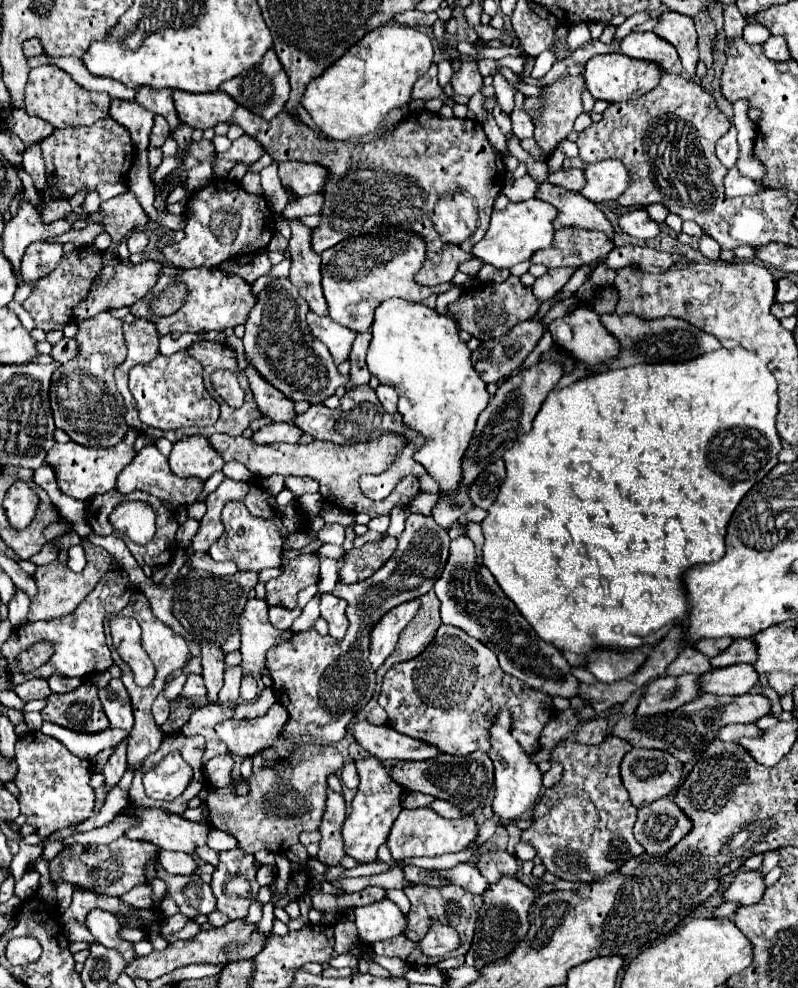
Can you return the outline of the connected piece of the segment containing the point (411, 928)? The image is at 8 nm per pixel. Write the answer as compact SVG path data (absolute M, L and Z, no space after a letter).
M406 886L404 894L410 900L410 912L408 912L408 932L406 938L410 938L412 942L420 942L426 934L428 928L432 926L432 920L438 920L442 924L452 924L456 928L456 932L460 934L460 948L458 948L458 956L464 956L470 950L472 938L474 938L474 928L476 928L476 920L478 920L478 910L484 904L482 896L476 896L460 886L444 886L444 888L430 888L430 886Z

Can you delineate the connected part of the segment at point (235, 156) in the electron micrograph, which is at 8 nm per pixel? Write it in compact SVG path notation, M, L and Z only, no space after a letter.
M244 134L242 138L234 140L232 142L232 148L224 154L216 154L216 166L214 166L214 174L220 176L220 178L226 178L228 176L228 170L242 162L246 166L254 164L256 160L260 160L264 156L264 148L262 144L254 138L254 136L248 136Z

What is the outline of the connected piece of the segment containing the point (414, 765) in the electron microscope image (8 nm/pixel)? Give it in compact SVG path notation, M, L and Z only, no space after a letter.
M472 752L472 756L452 756L452 754L440 754L432 760L422 762L408 762L408 760L386 760L382 762L388 776L404 786L406 790L418 790L432 794L436 798L450 800L452 804L464 808L466 814L472 814L478 806L486 802L486 796L490 794L492 780L494 780L494 768L492 760L484 752Z

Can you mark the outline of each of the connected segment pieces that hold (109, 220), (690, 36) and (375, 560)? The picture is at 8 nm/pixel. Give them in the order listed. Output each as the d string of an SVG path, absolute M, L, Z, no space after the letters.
M130 190L112 200L102 202L100 210L104 212L102 224L106 226L106 232L112 236L114 244L120 244L132 230L140 230L148 224L148 218L136 194Z
M662 12L660 22L654 28L654 32L676 46L684 70L688 72L690 78L694 78L696 66L700 62L698 34L696 34L694 20L690 16L678 14L678 12Z
M384 536L380 542L366 542L360 548L352 548L344 554L342 566L338 570L340 582L354 584L372 576L372 572L380 570L392 552L396 550L398 540L394 536Z

